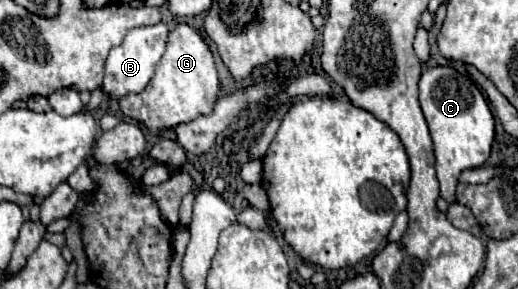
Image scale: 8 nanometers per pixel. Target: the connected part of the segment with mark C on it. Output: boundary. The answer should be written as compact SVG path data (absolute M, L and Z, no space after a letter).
M436 66L422 72L420 106L434 142L440 196L452 204L460 172L466 168L480 168L490 158L494 142L494 116L476 82L452 66Z

